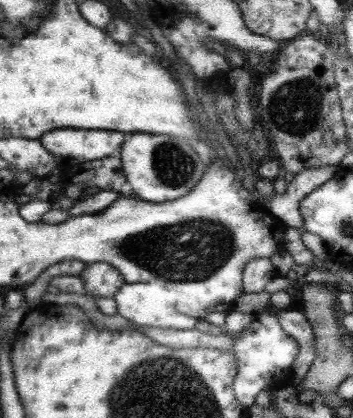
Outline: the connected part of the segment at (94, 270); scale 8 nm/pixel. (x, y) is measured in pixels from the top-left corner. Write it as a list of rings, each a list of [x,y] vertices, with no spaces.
[[[103,262],[83,263],[78,279],[82,281],[86,294],[92,297],[111,298],[123,284],[120,272]]]

